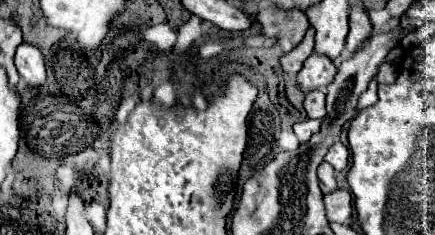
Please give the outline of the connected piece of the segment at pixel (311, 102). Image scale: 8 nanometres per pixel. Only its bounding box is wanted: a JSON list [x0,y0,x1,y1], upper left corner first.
[304,90,326,118]

